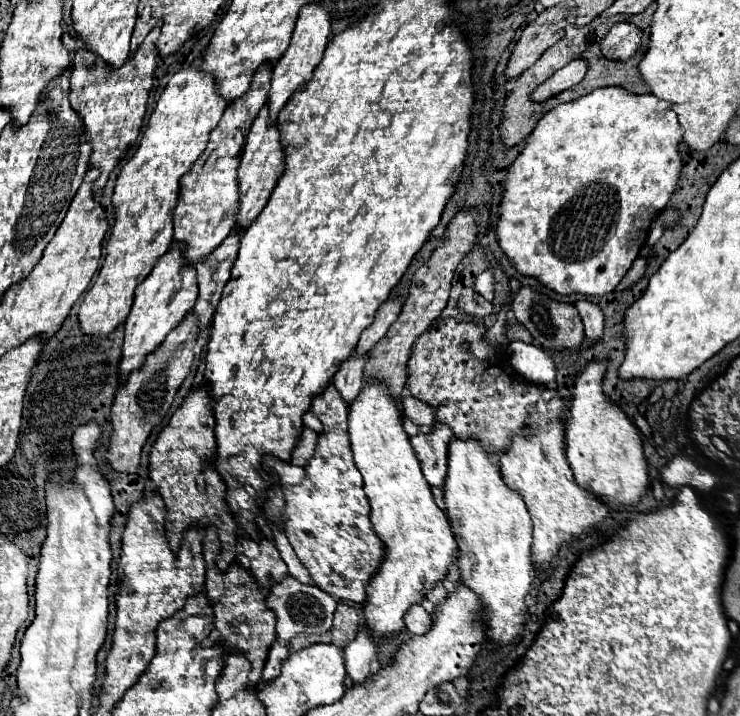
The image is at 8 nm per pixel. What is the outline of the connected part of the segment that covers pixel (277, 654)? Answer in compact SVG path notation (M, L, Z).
M274 641L274 645L270 647L270 653L268 653L268 659L266 659L266 667L264 667L262 679L264 681L272 681L274 677L278 677L282 661L286 657L288 657L288 647L284 645L284 641Z

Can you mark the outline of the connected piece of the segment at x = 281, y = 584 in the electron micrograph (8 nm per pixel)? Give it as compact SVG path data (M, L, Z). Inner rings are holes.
M288 573L282 581L278 581L272 587L268 605L270 605L270 609L274 609L276 619L278 619L278 623L276 623L278 637L292 639L298 633L324 633L324 631L328 631L332 625L332 615L334 615L338 603L334 597L324 593L316 585L304 585L302 581L298 581L296 577L292 577Z

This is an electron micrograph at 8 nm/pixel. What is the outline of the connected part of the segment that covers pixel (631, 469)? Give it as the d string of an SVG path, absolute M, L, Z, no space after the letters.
M592 359L578 373L570 419L566 423L566 453L578 485L596 493L612 509L636 505L648 487L648 463L638 427L624 409L604 393L604 373L608 359Z

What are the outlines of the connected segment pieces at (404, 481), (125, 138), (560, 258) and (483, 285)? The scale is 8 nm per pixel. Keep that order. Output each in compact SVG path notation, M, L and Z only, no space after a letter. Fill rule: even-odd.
M380 379L364 381L358 397L350 405L348 433L350 433L354 463L364 477L366 497L370 499L370 507L372 507L370 519L372 519L374 531L386 543L386 557L380 565L380 571L374 575L374 579L370 581L370 585L366 589L368 599L364 603L364 619L370 621L370 625L374 625L374 633L378 633L378 641L382 641L384 637L404 629L402 617L404 617L406 609L410 609L410 605L414 605L414 603L420 603L424 593L436 581L442 581L448 575L448 567L452 563L452 553L456 549L456 537L450 531L450 521L448 521L446 513L434 501L430 483L422 475L420 461L410 443L410 435L404 429L402 411L386 383L382 383Z
M156 25L146 35L144 43L126 59L122 67L106 65L106 61L102 61L98 55L94 55L88 49L80 49L84 53L78 53L78 57L72 61L74 73L70 79L70 105L84 119L84 129L88 141L92 143L90 165L100 169L100 177L94 183L94 191L104 187L108 173L118 165L124 151L130 147L130 143L136 141L140 133L142 119L146 113L148 93L154 79L152 75L158 59L158 49L156 49L158 35L160 35L160 27Z
M602 87L594 89L594 93L588 93L580 99L560 103L552 111L548 111L532 131L532 135L526 139L524 151L518 155L518 159L510 165L510 171L506 175L504 183L504 199L500 205L500 221L496 227L496 235L500 241L502 251L514 261L516 269L522 275L532 275L536 277L542 285L548 289L560 293L560 295L570 295L570 293L582 293L582 295L606 295L616 289L620 279L626 275L630 269L632 261L638 257L642 245L646 243L648 229L660 215L660 211L668 205L678 179L680 171L684 167L678 145L682 141L682 127L678 125L676 113L670 109L668 101L660 101L656 95L634 95L622 87Z
M488 269L488 271L480 273L480 275L476 277L474 289L476 289L486 301L492 301L492 297L494 297L494 291L492 291L492 289L494 289L494 271Z

